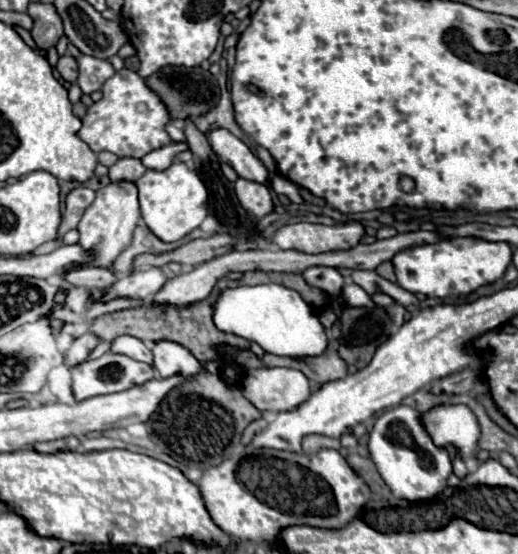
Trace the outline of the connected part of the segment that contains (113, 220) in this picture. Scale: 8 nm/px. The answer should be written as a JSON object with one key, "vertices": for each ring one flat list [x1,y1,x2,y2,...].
{"vertices":[[111,182,103,188,99,188,95,192,95,200,93,204,83,212,83,218,77,226,79,230,79,246,91,254,95,254,95,260,87,262,87,264,69,264,67,268,63,268,57,276,61,280,61,290,57,292,55,302,61,304,65,302,65,290,69,290,69,284,63,280,63,276,71,270,79,270,85,266,95,266,95,268,111,268,113,262,117,260,117,256,129,248,131,240,133,240,133,232,137,228,139,222,139,200,137,200,137,188,133,182]]}

